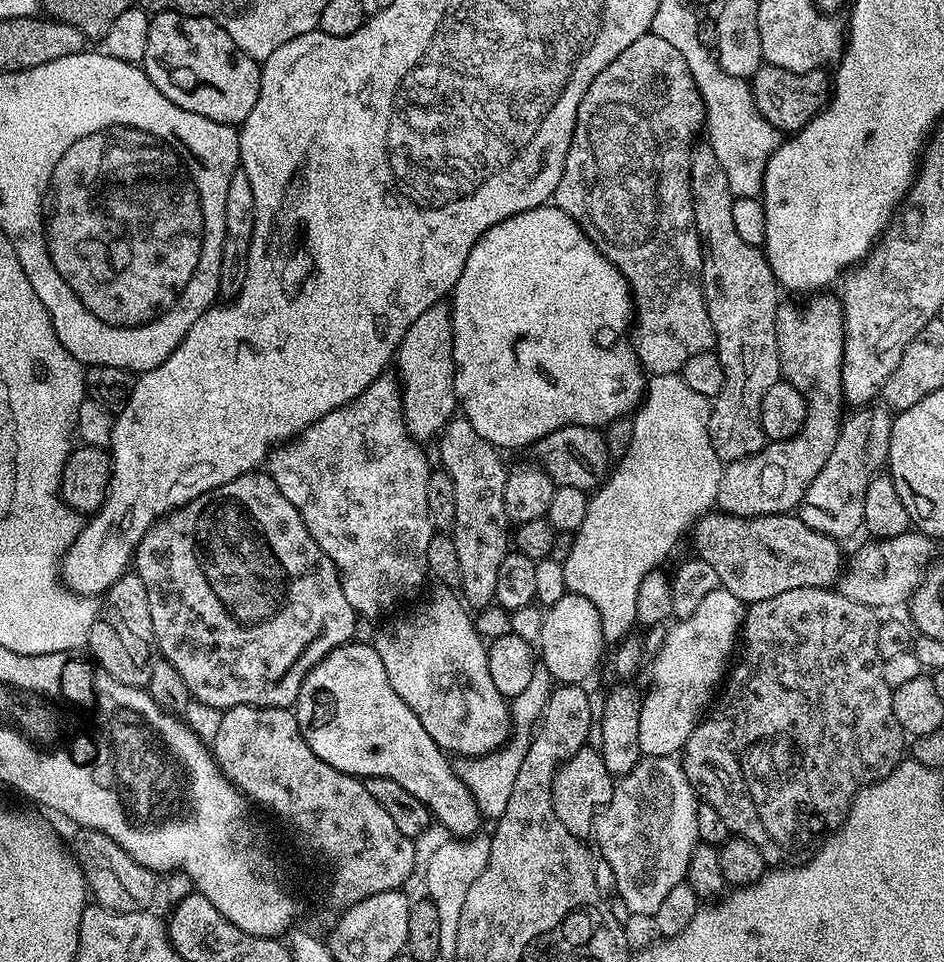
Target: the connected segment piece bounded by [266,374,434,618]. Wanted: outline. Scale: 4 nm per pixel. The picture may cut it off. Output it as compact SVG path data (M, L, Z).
M385 374L378 377L358 398L354 398L344 408L330 410L318 422L314 422L301 432L298 438L293 438L272 449L267 461L266 471L271 476L272 481L294 502L298 514L302 514L302 522L306 522L306 530L322 546L322 550L334 562L334 566L340 575L342 582L342 594L346 594L346 602L356 611L357 617L376 618L379 612L384 612L387 608L392 608L399 602L403 596L408 596L420 583L423 582L424 576L429 575L428 563L426 562L426 550L430 550L430 542L434 535L434 529L430 522L430 514L426 510L426 482L430 465L428 465L428 456L423 452L421 445L410 435L404 425L404 411L402 410L402 398L400 381L395 375Z

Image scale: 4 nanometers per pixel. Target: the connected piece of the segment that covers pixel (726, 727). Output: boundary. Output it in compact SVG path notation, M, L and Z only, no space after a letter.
M828 588L786 590L786 594L774 594L774 598L762 598L762 602L747 605L742 625L742 647L738 652L738 660L740 656L741 664L736 669L735 667L731 669L723 685L724 693L722 688L719 693L720 701L718 701L719 696L715 701L716 709L714 704L706 718L701 719L684 744L682 767L697 797L703 803L714 806L714 810L718 810L718 818L722 818L729 833L754 842L754 846L758 846L762 858L769 865L795 866L806 863L813 851L812 840L823 841L844 825L844 820L848 817L848 809L851 808L852 799L857 792L878 780L885 780L887 776L892 775L894 769L900 767L901 759L906 752L906 740L904 744L906 733L892 713L894 689L882 678L884 662L878 654L877 623L878 616L873 609L862 606L858 602L850 602L850 598L846 598L838 590Z

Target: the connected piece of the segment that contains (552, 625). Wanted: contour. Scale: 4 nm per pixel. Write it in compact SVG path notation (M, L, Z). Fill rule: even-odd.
M565 594L560 601L551 605L547 612L548 620L546 619L544 624L544 635L542 637L542 645L544 644L542 663L549 668L553 681L560 684L580 684L595 670L596 663L599 662L600 655L603 654L604 647L606 647L598 614L594 610L594 606L587 600L582 600L580 597L571 594Z

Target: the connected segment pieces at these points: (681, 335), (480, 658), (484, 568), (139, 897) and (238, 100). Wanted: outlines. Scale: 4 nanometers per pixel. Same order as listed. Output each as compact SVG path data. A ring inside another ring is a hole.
M649 34L638 38L638 42L630 42L630 46L626 46L626 50L622 50L622 54L618 54L618 58L614 58L614 62L610 62L610 66L606 66L606 70L602 70L598 74L598 78L594 78L594 82L590 82L590 86L578 106L578 118L574 126L570 150L566 154L566 166L562 170L562 178L556 187L555 207L563 210L570 218L574 218L576 225L586 233L590 242L594 242L597 250L626 278L628 288L632 292L632 307L634 309L634 323L630 328L632 348L636 351L641 368L652 376L679 373L680 368L688 359L694 358L694 354L709 351L716 342L710 314L706 310L706 302L704 301L704 281L700 279L704 255L700 249L700 236L696 232L694 206L690 194L690 154L693 144L697 143L699 137L696 135L699 132L701 135L704 127L704 103L682 54L678 50L674 50L674 46L670 46L670 42L657 36Z
M439 591L429 600L422 601L413 612L389 624L380 624L376 629L374 647L378 658L382 658L382 666L386 666L386 678L390 678L390 686L398 698L402 698L402 702L406 702L406 706L418 714L418 722L422 722L426 734L434 738L438 747L456 758L484 756L507 745L512 726L510 704L505 696L498 694L490 679L486 641L478 634L473 613L455 591Z
M463 418L448 421L438 437L443 471L454 478L456 517L450 529L454 546L458 546L458 562L462 565L462 582L459 591L473 609L479 610L496 598L498 566L510 550L510 532L500 524L509 523L502 490L506 486L509 469L504 468L501 453L470 422Z
M80 828L72 840L71 855L84 873L91 899L101 908L112 912L143 912L151 909L152 899L156 896L157 873L146 866L134 862L122 846L118 846L106 834L93 828Z
M157 11L148 21L142 67L170 102L214 122L239 126L258 102L261 65L236 45L225 28L205 16Z

